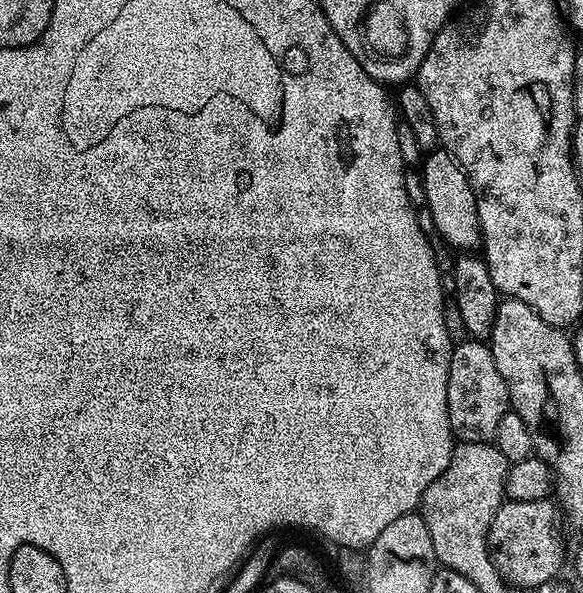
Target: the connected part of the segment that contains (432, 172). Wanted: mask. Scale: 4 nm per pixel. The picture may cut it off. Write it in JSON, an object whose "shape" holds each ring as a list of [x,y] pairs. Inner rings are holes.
{"shape":[[[437,148],[427,155],[424,171],[420,174],[420,182],[424,185],[424,202],[428,205],[428,214],[432,217],[431,229],[440,233],[444,242],[452,246],[465,246],[468,252],[475,251],[481,245],[480,221],[478,220],[478,204],[476,193],[466,176],[466,172],[458,164],[458,160],[447,149]]]}

